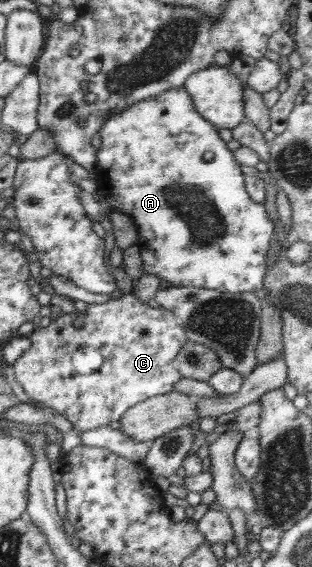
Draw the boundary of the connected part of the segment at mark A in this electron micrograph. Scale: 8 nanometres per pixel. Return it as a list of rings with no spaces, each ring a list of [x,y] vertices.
[[[183,86],[163,91],[155,96],[147,97],[129,104],[127,108],[112,113],[101,126],[101,145],[97,151],[97,161],[93,171],[95,172],[95,184],[92,186],[105,201],[111,205],[112,211],[129,215],[137,225],[136,244],[141,249],[141,262],[144,273],[155,274],[165,281],[171,281],[173,286],[193,286],[203,289],[215,289],[221,293],[256,293],[263,290],[263,277],[267,273],[268,253],[275,231],[273,222],[265,211],[263,204],[253,201],[245,189],[245,176],[241,171],[240,163],[233,156],[233,152],[227,148],[225,141],[219,136],[218,128],[195,110],[193,96]]]

